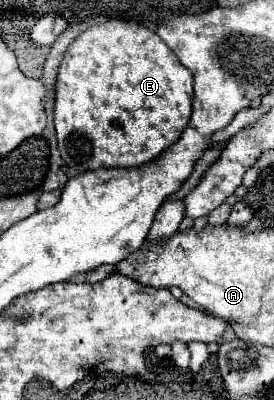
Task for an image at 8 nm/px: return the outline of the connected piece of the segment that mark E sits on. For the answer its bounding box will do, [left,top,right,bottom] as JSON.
[53,20,193,172]

